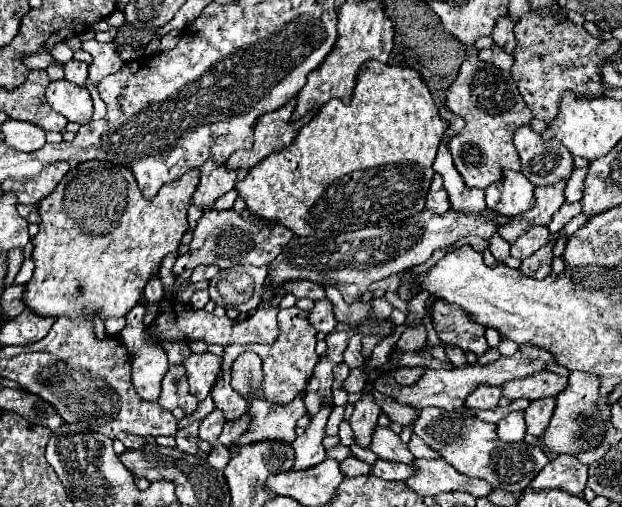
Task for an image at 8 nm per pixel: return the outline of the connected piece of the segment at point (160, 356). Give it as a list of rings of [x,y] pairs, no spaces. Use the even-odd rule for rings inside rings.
[[[138,304],[126,316],[126,326],[120,330],[118,340],[130,352],[132,384],[136,394],[146,402],[156,402],[160,396],[160,382],[164,378],[169,362],[160,344],[146,338],[146,326],[142,322],[146,306]]]

